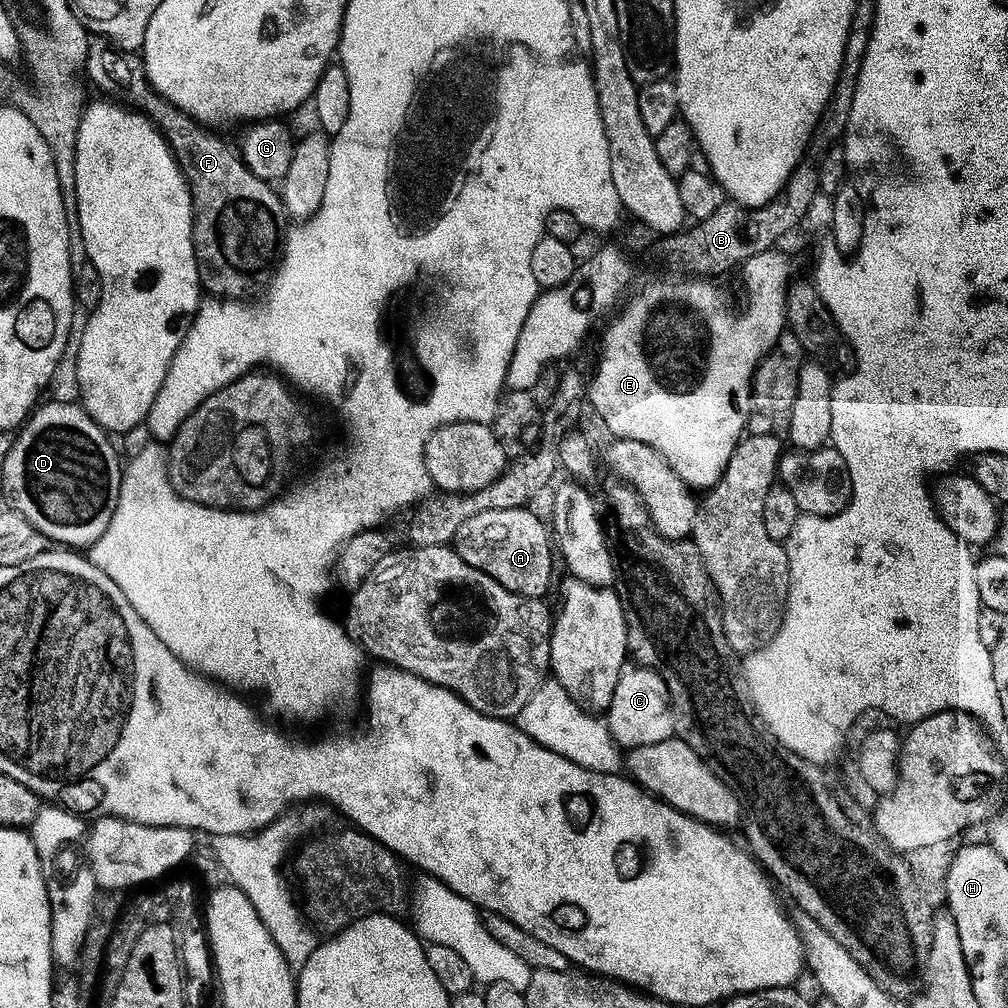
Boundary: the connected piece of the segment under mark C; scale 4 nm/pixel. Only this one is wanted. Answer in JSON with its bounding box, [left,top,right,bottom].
[606,667,674,750]

